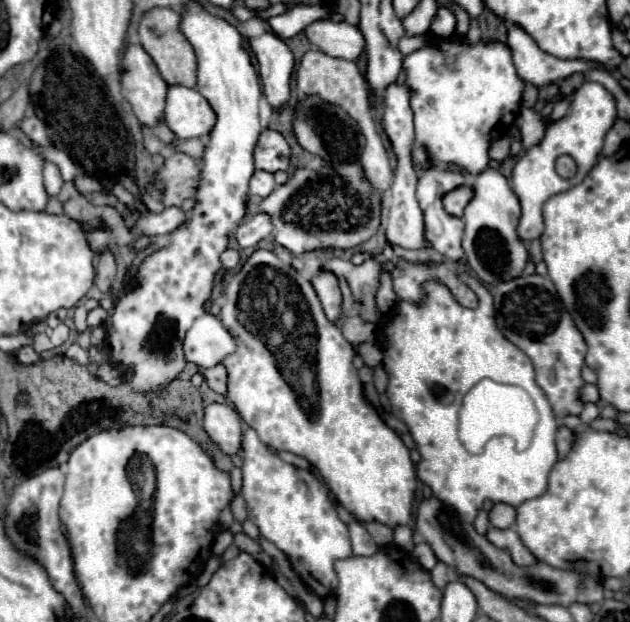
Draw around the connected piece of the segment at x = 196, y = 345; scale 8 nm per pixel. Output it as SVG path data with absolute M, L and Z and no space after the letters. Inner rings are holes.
M203 314L191 326L183 342L185 356L199 368L213 368L235 352L235 340L213 314Z

